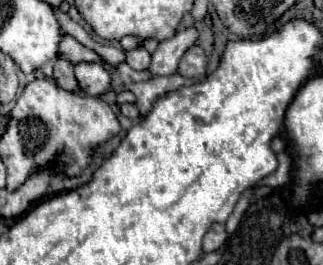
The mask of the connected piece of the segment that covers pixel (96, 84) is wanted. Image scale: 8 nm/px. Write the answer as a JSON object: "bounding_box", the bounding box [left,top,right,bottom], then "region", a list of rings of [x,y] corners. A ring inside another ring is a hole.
{"bounding_box":[76,63,110,97],"region":[[[78,63],[76,81],[84,93],[94,97],[102,95],[110,87],[110,75],[98,63]]]}

